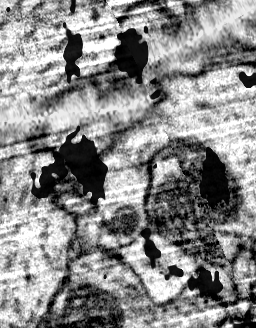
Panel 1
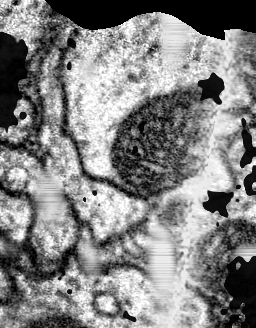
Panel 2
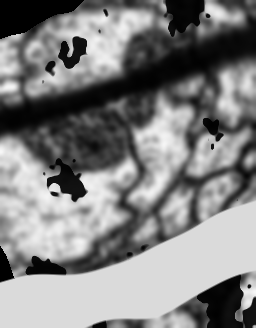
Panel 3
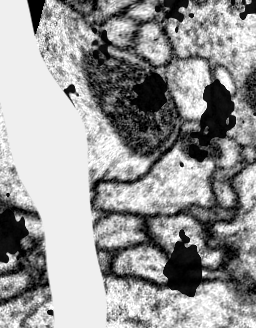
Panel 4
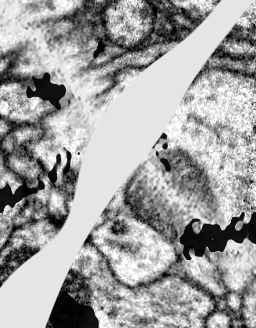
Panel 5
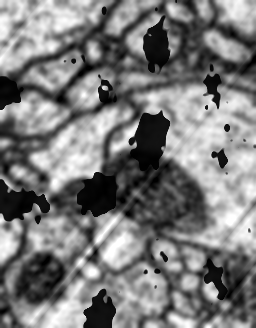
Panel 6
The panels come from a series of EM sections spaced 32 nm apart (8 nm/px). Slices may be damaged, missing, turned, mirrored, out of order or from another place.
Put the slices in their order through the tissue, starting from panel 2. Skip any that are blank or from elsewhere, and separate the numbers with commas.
2, 5, 1, 3, 4, 6

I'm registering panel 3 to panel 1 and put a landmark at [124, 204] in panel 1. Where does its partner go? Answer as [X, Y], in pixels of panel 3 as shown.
[147, 126]

